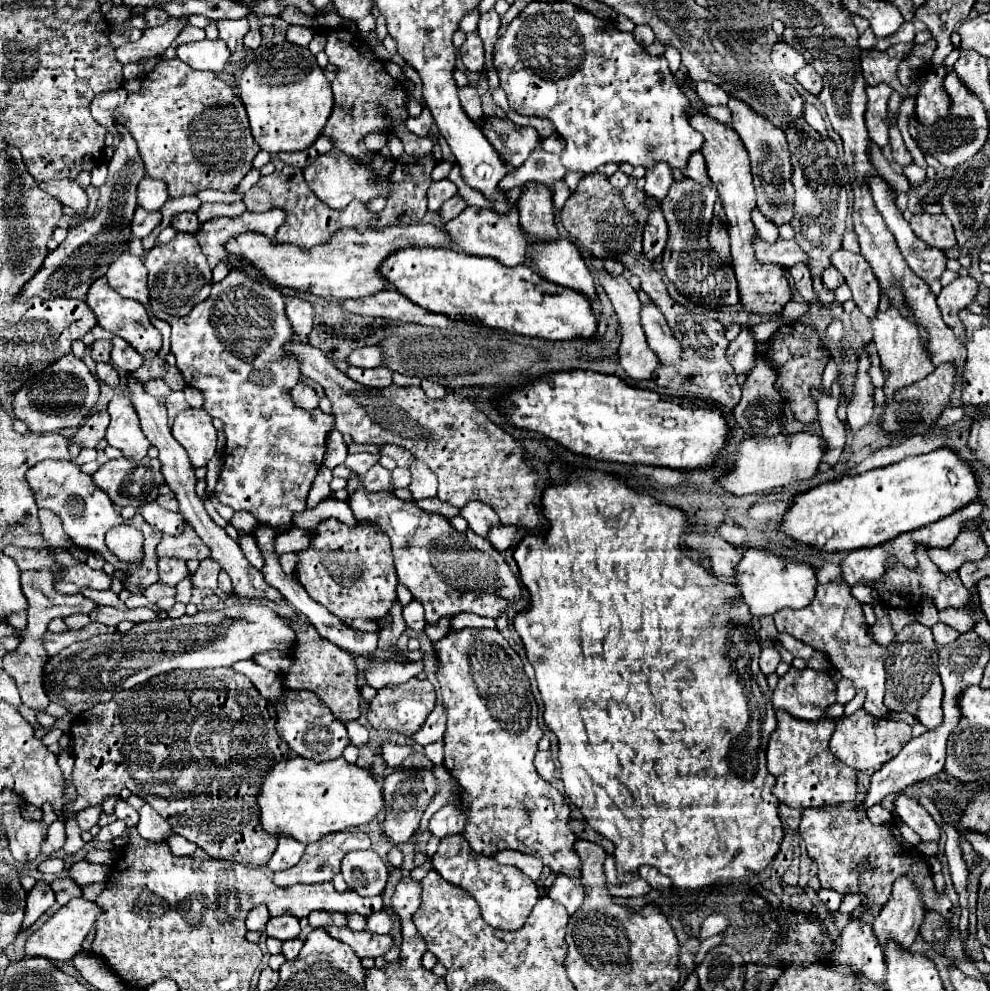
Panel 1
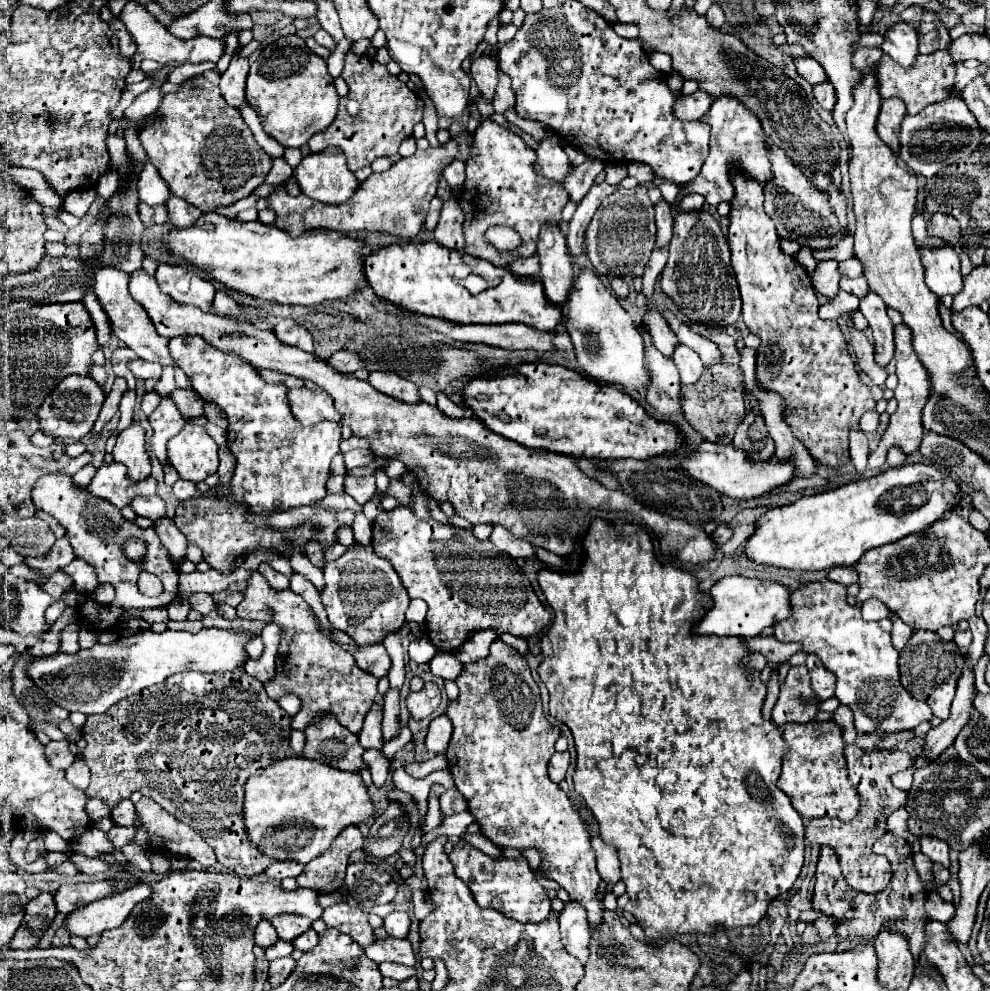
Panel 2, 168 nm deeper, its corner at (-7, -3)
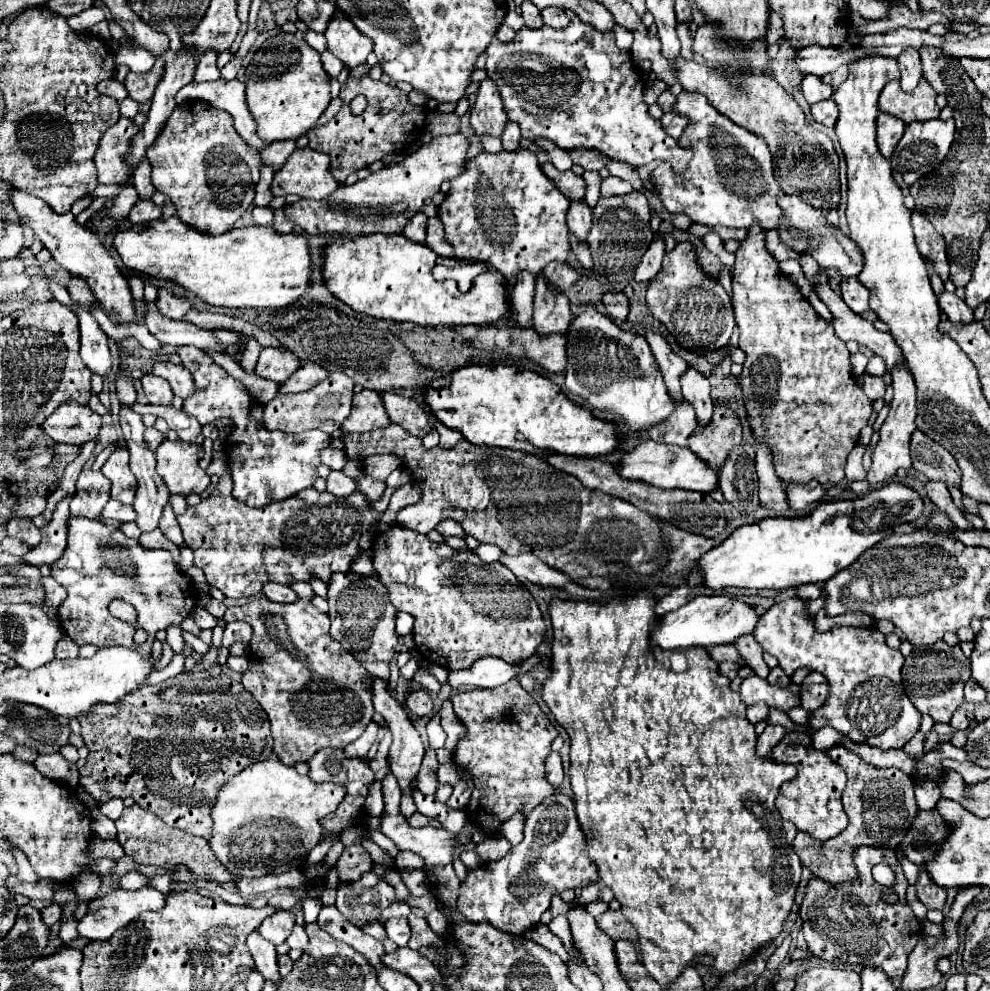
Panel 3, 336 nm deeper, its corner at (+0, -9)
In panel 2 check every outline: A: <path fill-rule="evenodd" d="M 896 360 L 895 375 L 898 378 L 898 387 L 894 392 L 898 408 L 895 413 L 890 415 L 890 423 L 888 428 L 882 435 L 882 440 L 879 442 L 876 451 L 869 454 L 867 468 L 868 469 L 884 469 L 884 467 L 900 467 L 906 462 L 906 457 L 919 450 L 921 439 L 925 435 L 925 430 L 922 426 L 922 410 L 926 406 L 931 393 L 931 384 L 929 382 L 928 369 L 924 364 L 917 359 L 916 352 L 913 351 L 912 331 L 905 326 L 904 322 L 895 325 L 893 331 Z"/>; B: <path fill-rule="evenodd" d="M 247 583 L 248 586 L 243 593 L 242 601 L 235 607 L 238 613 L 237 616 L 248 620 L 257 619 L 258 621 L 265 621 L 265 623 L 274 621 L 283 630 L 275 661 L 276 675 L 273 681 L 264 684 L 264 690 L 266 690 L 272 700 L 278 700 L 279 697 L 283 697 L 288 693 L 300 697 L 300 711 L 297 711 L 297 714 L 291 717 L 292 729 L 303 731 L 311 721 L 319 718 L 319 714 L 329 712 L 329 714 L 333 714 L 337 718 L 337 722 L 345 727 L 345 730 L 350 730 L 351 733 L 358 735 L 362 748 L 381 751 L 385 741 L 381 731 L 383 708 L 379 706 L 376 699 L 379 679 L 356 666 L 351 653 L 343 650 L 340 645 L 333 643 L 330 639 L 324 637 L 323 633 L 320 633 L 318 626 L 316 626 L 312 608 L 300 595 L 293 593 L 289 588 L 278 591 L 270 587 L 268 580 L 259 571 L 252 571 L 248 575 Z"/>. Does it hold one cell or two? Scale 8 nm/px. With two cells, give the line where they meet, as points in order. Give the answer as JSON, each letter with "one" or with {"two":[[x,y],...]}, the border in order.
{"A":{"two":[[907,455],[895,445],[885,455],[885,466]]},"B":{"two":[[376,699],[365,714],[361,728],[356,733]]}}

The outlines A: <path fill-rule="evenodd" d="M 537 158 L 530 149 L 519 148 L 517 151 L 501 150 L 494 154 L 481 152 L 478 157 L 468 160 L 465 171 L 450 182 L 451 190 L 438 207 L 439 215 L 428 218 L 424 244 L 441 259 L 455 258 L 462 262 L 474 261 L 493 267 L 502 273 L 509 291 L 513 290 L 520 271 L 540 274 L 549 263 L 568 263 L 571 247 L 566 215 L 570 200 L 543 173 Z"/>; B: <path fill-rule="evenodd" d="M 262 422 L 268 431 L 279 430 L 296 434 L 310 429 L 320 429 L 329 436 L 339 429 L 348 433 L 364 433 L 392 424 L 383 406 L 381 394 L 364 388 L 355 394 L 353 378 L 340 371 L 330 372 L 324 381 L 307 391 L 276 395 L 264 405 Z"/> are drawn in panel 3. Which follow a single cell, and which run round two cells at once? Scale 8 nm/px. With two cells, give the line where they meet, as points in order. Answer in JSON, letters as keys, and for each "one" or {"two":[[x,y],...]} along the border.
{"A":{"two":[[438,216],[443,226],[444,238],[453,247],[454,257]]},"B":{"two":[[354,393],[351,399],[350,412],[340,425],[340,428]]}}

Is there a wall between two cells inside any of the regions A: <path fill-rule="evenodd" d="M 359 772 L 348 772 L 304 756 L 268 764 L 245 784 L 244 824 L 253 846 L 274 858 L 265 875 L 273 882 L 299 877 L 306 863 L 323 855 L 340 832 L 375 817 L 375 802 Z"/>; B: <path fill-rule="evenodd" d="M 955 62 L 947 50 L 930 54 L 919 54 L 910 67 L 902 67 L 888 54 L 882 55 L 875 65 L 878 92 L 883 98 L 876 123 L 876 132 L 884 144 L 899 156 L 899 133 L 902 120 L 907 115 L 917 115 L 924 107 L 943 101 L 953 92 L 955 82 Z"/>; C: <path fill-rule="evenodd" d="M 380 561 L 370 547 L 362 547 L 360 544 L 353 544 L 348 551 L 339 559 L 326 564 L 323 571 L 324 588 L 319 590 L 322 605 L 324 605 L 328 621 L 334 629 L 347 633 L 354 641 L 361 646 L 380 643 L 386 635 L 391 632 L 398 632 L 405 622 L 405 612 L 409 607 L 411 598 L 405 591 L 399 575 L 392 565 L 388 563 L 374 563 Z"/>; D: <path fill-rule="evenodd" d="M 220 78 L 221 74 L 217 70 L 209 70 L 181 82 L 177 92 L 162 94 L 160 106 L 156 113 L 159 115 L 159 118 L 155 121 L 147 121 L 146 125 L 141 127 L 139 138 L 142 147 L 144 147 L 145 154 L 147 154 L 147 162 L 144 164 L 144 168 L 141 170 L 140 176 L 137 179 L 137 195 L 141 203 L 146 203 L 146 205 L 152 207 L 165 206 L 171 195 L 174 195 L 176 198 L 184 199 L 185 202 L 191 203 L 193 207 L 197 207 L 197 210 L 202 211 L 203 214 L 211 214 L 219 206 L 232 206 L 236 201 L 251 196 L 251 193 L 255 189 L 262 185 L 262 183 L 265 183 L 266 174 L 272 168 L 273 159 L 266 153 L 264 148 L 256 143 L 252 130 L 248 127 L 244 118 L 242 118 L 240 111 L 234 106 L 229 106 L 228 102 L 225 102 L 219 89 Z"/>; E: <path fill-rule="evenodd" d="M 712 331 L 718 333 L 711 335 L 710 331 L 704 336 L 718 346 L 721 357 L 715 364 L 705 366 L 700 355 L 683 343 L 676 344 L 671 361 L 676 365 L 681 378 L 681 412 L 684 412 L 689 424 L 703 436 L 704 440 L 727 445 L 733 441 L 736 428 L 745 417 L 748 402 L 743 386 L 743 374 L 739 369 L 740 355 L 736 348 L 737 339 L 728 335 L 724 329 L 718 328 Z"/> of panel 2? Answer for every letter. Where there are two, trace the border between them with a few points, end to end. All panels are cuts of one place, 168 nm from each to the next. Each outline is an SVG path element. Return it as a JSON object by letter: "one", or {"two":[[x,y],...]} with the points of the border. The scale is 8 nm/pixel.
{"A":{"two":[[275,860],[292,860],[304,864]]},"B":{"two":[[883,99],[898,97],[904,103],[907,113]]},"C":"one","D":{"two":[[147,162],[149,161],[153,165],[172,194]]},"E":{"two":[[705,366],[699,378],[693,383],[682,387]]}}

